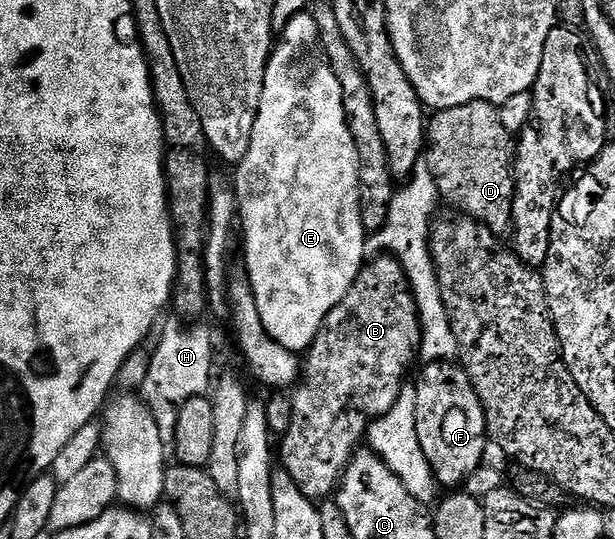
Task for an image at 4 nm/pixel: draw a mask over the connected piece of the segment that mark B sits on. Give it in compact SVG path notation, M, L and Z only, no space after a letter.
M380 256L374 260L368 261L360 270L357 280L353 284L353 288L349 288L349 292L345 296L345 300L341 300L341 304L337 304L337 308L333 308L333 312L329 312L329 316L325 320L325 324L319 329L319 334L313 340L313 344L305 352L305 357L301 362L302 378L298 383L297 389L291 398L293 404L293 424L289 424L289 432L282 435L280 444L277 446L277 458L281 461L282 469L289 472L289 476L293 476L293 484L297 484L297 488L301 488L301 492L306 498L312 500L327 500L338 491L340 482L343 481L343 474L347 470L351 459L355 457L360 449L361 443L364 441L367 433L369 420L380 418L390 406L395 403L399 391L404 389L407 378L407 369L411 366L411 361L417 358L417 351L420 349L420 327L417 304L414 300L414 294L411 291L410 284L407 282L406 272L402 270L401 264L392 256Z

